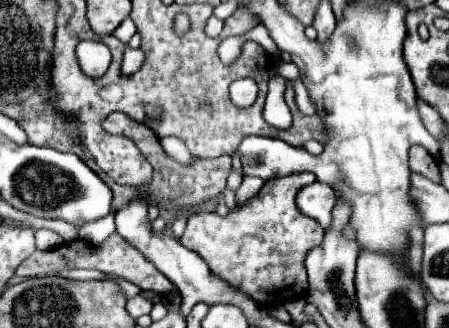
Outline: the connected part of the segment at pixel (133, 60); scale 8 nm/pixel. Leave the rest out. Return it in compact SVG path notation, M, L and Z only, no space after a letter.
M125 49L123 55L123 73L135 73L143 63L143 51L141 49Z

